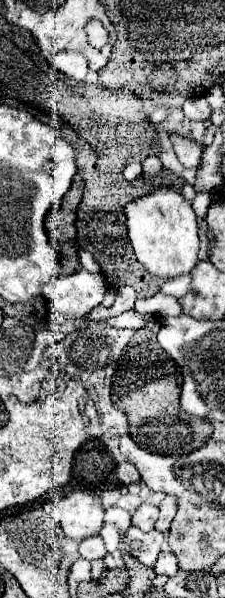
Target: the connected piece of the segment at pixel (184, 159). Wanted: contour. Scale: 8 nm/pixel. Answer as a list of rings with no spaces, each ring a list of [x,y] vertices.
[[[170,135],[174,143],[174,151],[180,159],[180,163],[188,169],[198,169],[200,167],[200,157],[202,157],[202,145],[198,141],[186,139],[182,135]]]

